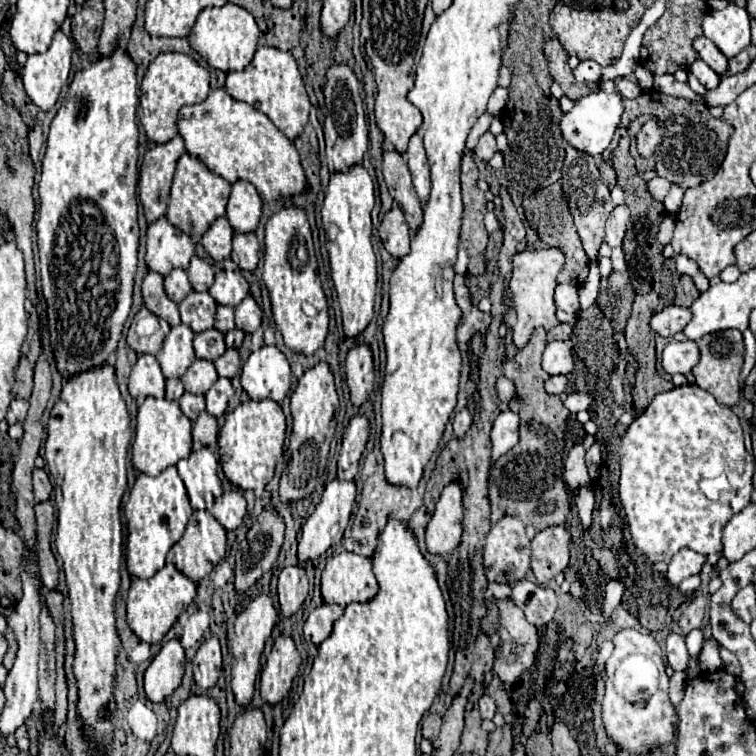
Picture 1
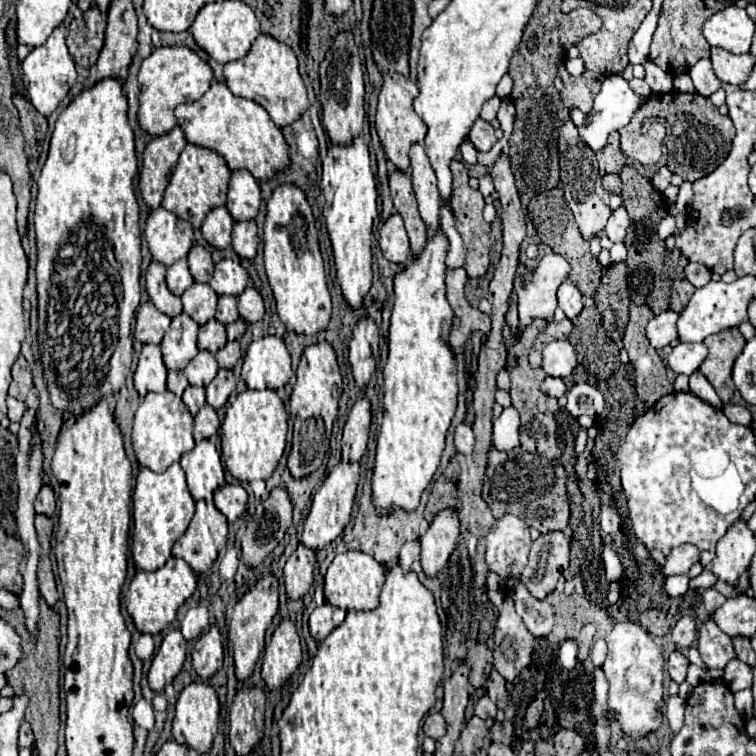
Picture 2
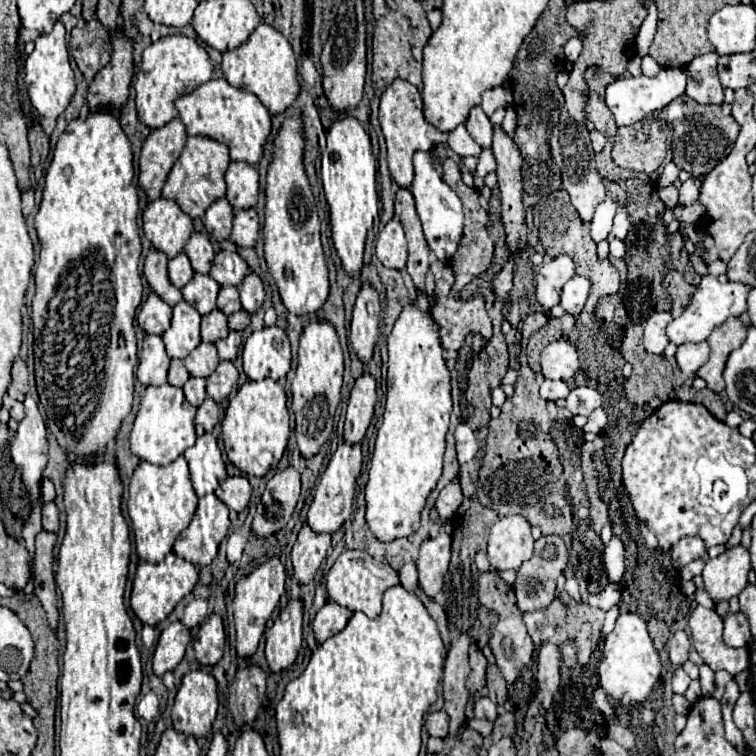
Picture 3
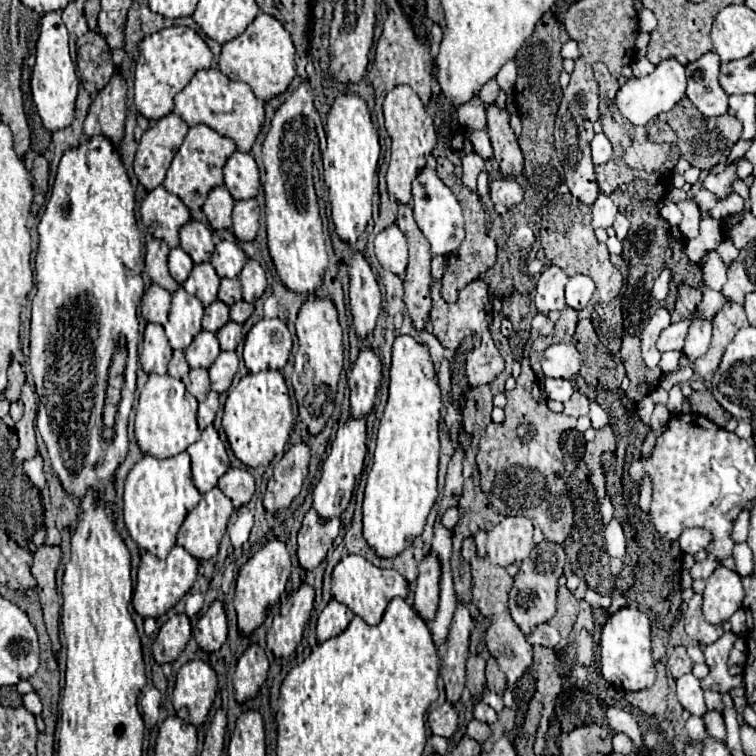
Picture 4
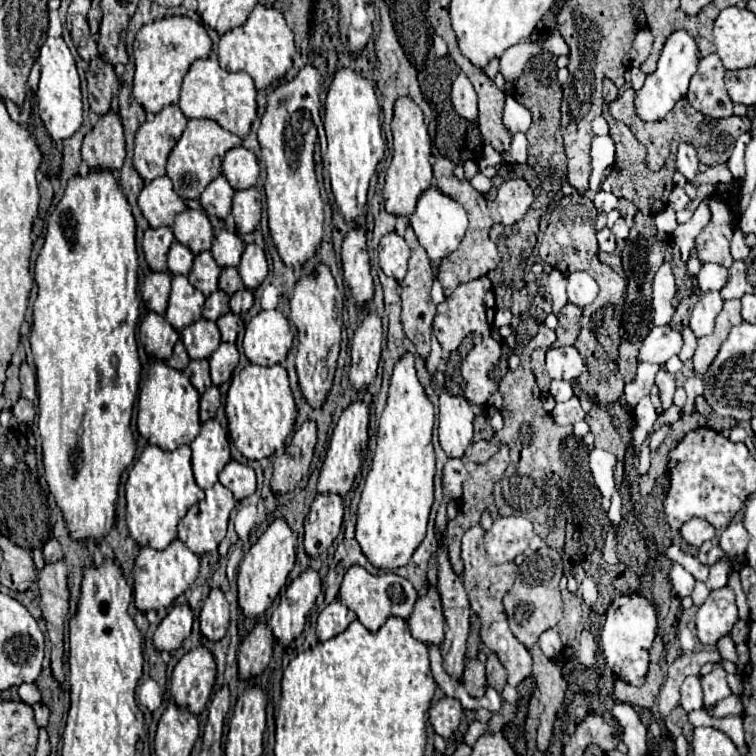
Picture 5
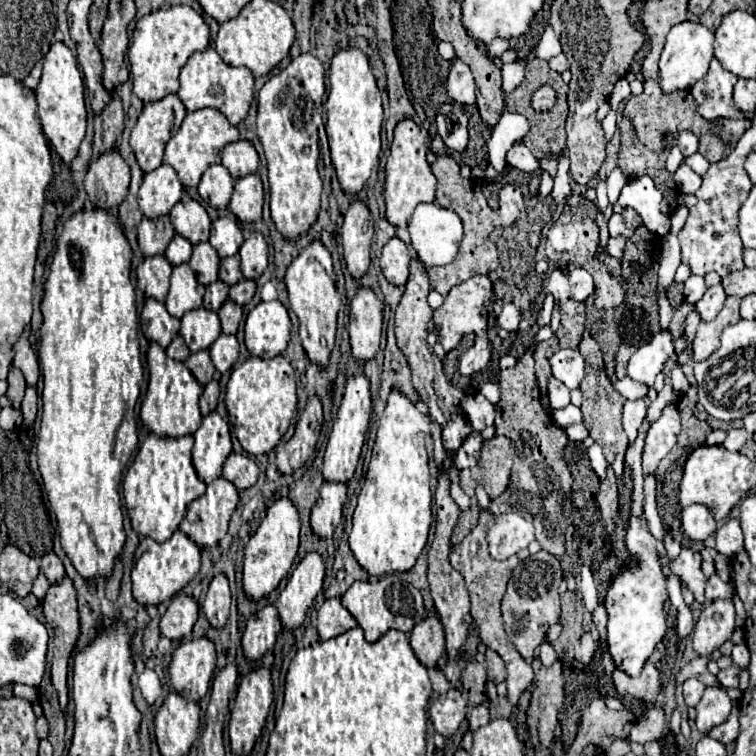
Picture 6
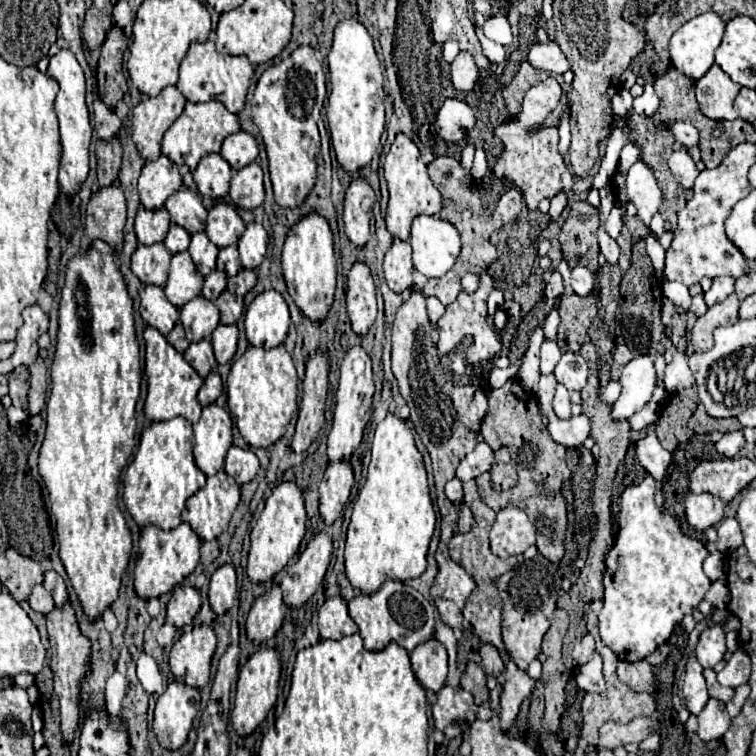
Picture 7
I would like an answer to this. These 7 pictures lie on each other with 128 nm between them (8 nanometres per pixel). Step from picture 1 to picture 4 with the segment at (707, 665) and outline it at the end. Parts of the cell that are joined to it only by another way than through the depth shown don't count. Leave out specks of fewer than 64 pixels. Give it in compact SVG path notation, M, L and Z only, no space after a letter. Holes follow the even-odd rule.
M694 594L688 602L688 620L686 620L686 632L690 638L694 638L700 644L714 644L724 632L716 628L708 628L702 616L702 594Z

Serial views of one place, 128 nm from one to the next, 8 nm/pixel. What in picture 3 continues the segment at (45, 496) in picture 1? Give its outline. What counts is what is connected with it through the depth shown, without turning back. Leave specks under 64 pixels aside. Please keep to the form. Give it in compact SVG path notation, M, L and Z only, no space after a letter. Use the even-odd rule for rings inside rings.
M54 502L44 504L44 508L42 508L42 524L44 524L46 532L52 532L52 534L58 532L58 508L56 508Z

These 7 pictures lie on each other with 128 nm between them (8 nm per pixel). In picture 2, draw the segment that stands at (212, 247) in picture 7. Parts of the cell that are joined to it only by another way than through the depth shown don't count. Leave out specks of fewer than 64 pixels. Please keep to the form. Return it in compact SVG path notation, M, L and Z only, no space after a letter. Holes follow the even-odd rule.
M194 282L184 294L182 294L182 304L184 312L190 314L198 324L206 324L210 318L216 314L216 292L212 292L210 284L200 284Z

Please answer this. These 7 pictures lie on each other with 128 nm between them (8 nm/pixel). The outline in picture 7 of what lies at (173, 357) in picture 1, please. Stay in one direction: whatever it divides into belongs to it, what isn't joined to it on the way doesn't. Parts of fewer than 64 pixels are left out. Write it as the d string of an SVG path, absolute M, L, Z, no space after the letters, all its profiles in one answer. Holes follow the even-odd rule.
M178 252L172 256L168 280L164 284L166 298L174 306L184 306L188 300L196 298L202 288L202 276L196 272L196 266L192 264L192 258L188 252Z

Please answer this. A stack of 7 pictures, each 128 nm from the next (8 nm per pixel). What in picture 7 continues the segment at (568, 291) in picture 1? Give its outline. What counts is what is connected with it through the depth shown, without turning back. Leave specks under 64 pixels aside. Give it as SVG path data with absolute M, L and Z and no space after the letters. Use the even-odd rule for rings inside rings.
M576 266L576 268L572 268L572 282L570 284L578 296L586 296L594 288L594 276L586 266Z

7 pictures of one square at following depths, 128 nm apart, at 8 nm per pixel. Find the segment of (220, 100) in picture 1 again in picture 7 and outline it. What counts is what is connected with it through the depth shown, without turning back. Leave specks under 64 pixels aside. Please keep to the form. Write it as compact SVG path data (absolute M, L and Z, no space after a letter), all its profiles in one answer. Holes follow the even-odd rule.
M212 40L192 42L186 58L180 64L180 78L178 78L176 86L190 102L220 100L230 112L238 114L244 108L244 100L246 100L246 92L248 92L252 74L254 74L254 66L250 64L250 60L246 56L220 54Z

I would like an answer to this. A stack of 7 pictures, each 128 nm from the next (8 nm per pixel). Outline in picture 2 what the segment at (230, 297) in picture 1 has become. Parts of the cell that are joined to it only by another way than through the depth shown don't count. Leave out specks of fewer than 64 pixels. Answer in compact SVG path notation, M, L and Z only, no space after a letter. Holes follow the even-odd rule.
M222 258L212 274L212 280L208 282L216 294L230 294L240 296L242 290L248 284L248 272L240 266L238 258Z

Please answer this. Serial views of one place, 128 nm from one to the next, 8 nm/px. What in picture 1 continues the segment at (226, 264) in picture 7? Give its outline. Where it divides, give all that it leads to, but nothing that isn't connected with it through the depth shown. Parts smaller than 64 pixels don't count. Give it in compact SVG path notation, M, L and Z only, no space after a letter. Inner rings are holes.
M218 306L218 312L216 312L216 324L214 324L220 332L228 332L234 328L234 308L228 308L228 306Z

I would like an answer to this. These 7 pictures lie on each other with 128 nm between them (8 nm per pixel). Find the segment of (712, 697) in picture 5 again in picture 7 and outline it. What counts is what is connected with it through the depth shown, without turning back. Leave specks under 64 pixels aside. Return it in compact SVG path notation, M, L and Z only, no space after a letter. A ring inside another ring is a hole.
M710 698L708 704L704 706L704 710L698 714L700 740L704 740L704 742L720 740L728 728L730 728L730 716L728 716L726 708L718 700Z

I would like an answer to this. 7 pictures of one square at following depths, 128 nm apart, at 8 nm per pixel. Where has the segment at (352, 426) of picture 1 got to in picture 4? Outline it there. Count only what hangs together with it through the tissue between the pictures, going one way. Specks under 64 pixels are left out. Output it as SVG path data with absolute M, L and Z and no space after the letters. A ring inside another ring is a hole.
M364 346L352 366L348 376L350 388L350 410L352 416L368 416L382 378L382 362L378 358L376 348Z

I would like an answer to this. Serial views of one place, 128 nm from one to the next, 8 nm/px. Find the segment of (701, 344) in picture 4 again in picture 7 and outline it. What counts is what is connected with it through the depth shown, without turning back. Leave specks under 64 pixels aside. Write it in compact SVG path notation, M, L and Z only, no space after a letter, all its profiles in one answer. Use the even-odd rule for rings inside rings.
M718 276L718 278L714 278L712 288L704 294L706 296L706 304L708 306L714 306L716 302L720 302L726 296L734 294L734 284L736 284L736 278L734 276Z

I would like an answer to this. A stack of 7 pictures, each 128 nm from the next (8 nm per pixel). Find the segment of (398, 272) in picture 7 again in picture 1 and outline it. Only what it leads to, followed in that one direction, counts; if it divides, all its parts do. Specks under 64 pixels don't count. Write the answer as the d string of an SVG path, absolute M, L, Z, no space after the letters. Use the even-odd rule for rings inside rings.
M392 206L392 210L386 212L378 228L378 234L380 234L384 248L394 258L404 258L410 252L410 228L398 206Z

